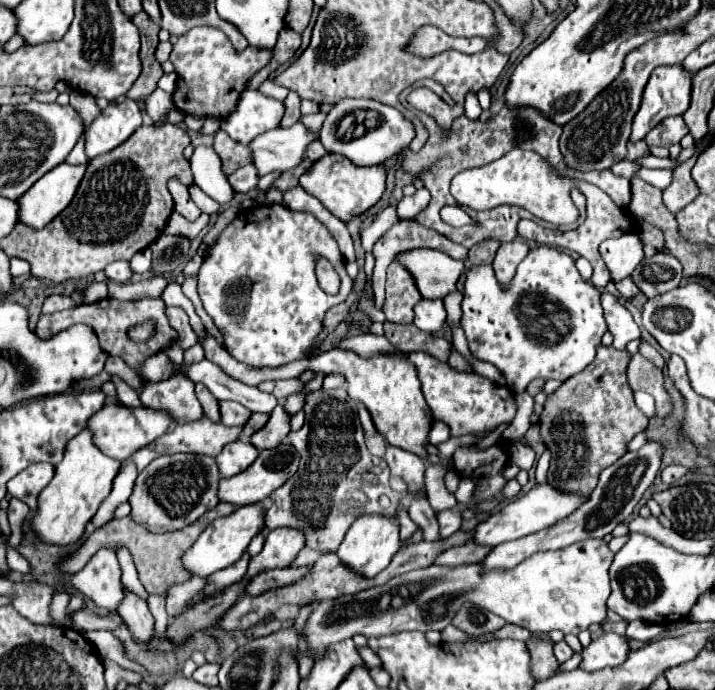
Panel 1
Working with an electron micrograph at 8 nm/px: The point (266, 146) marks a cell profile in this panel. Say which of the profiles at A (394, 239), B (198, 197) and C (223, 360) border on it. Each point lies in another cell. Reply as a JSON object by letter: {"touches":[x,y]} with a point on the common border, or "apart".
{"A":"apart","B":"apart","C":"apart"}

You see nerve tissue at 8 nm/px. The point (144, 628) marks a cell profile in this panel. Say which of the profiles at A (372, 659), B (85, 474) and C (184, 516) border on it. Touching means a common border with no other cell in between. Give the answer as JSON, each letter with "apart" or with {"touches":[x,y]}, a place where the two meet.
{"A":"apart","B":"apart","C":"apart"}

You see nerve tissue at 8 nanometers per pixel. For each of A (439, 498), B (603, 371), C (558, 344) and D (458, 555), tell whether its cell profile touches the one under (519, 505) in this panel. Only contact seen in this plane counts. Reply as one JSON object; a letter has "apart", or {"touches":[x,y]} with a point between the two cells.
{"A":"apart","B":{"touches":[565,492]},"C":"apart","D":{"touches":[479,545]}}

